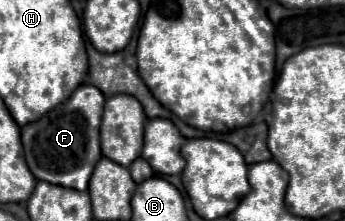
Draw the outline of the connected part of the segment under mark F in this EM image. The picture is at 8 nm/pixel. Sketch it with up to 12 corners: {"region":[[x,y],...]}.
{"region":[[82,83],[22,127],[36,179],[88,189],[104,95]]}

